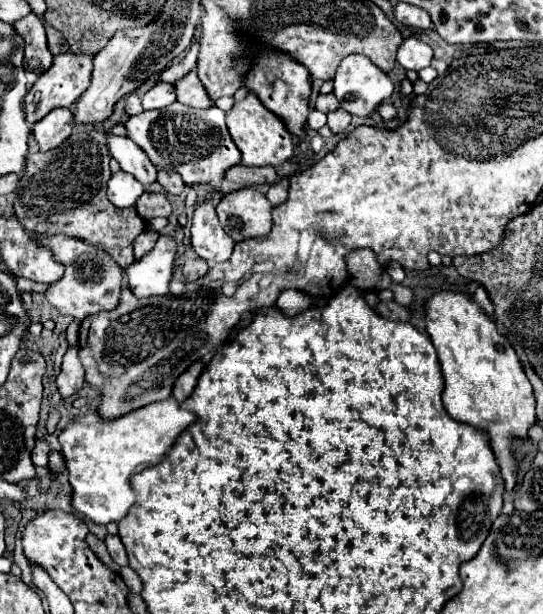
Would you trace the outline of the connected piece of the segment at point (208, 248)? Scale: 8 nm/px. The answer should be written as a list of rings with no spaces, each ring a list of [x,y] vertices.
[[[211,189],[203,203],[197,205],[191,223],[191,245],[201,259],[207,263],[221,263],[227,261],[233,253],[235,241],[221,229],[215,207],[225,197],[223,191]]]

